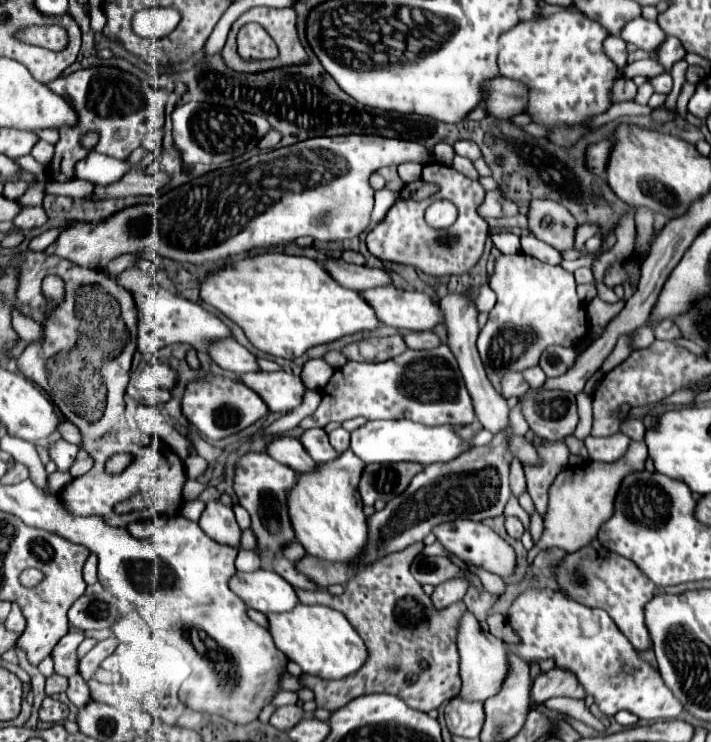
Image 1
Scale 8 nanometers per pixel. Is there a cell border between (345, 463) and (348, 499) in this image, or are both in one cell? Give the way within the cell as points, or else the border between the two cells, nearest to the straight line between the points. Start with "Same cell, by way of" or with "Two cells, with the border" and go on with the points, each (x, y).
Same cell, by way of (332, 469)

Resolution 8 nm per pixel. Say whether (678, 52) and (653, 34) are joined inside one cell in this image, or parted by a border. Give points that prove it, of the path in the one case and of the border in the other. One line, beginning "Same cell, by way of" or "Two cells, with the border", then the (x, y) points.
Two cells, with the border (653, 56), (657, 52), (657, 49), (661, 46), (661, 43), (664, 43), (664, 40), (667, 38), (667, 36)

